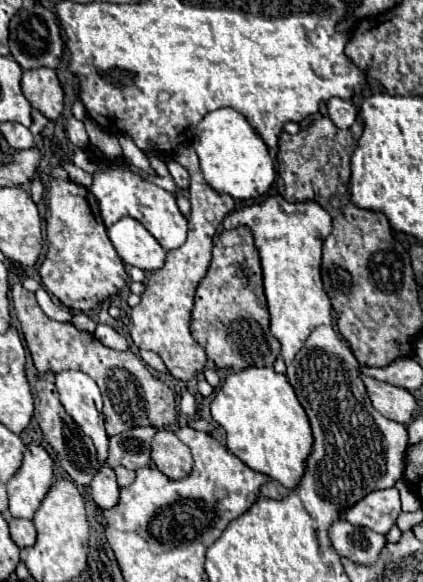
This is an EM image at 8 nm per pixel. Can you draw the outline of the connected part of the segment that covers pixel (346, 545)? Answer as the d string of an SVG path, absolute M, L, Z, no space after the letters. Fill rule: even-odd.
M339 518L331 526L329 538L339 556L345 556L355 564L365 564L365 566L375 564L379 552L387 544L383 534L377 534L361 526L353 526L345 518Z

